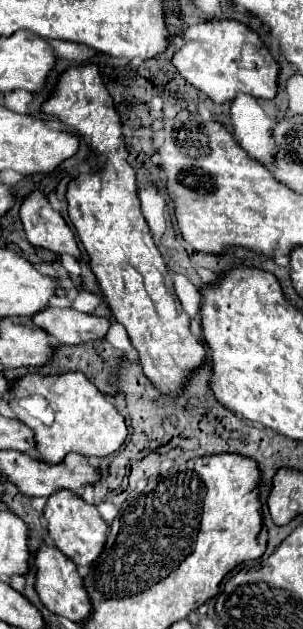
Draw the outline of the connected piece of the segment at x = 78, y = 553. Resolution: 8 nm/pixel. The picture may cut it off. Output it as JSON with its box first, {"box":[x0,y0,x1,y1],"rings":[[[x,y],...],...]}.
{"box":[43,490,109,566],"rings":[[[59,490],[49,498],[43,516],[47,520],[47,530],[49,530],[49,536],[55,540],[55,546],[77,566],[91,566],[101,556],[109,526],[99,516],[95,506],[83,502],[77,494],[69,490]]]}

